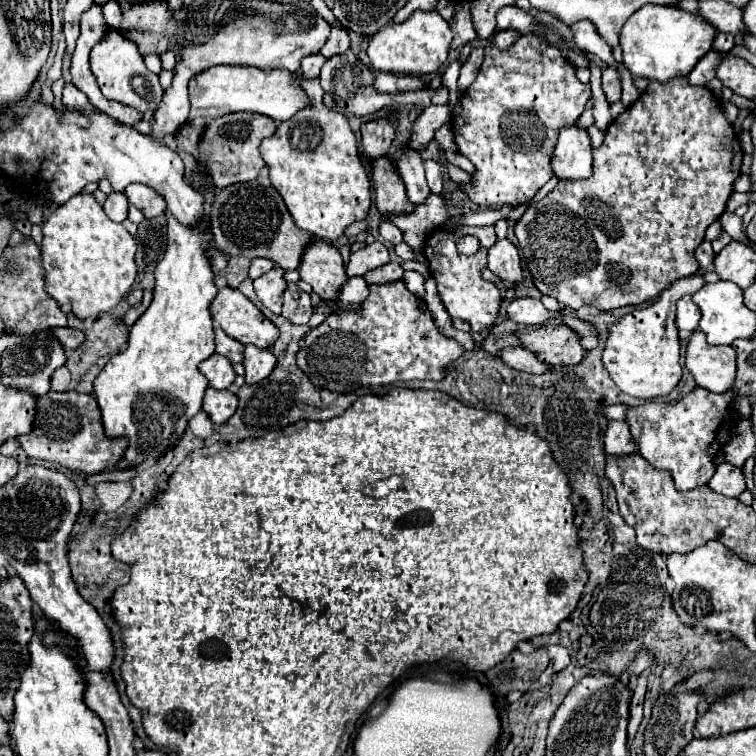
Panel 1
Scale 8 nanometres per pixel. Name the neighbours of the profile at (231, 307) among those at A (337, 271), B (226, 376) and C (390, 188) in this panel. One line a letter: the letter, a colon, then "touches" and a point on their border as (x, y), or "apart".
A: apart
B: apart
C: apart

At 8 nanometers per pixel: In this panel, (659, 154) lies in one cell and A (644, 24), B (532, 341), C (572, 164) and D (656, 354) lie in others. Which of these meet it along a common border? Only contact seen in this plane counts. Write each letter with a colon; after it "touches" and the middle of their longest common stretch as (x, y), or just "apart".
A: touches (669, 80)
B: apart
C: touches (584, 177)
D: touches (679, 279)

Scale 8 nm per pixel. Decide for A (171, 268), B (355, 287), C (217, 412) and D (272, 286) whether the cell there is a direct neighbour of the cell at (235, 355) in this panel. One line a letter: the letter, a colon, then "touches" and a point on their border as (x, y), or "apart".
A: touches (213, 339)
B: apart
C: apart
D: apart

